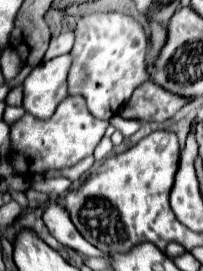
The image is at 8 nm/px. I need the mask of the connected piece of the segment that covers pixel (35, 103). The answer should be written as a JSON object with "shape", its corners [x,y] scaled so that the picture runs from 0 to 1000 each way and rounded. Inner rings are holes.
{"shape":[[[315,199],[187,236],[118,295],[118,399],[177,435],[246,435],[286,384],[335,362],[335,251],[355,207]]]}

